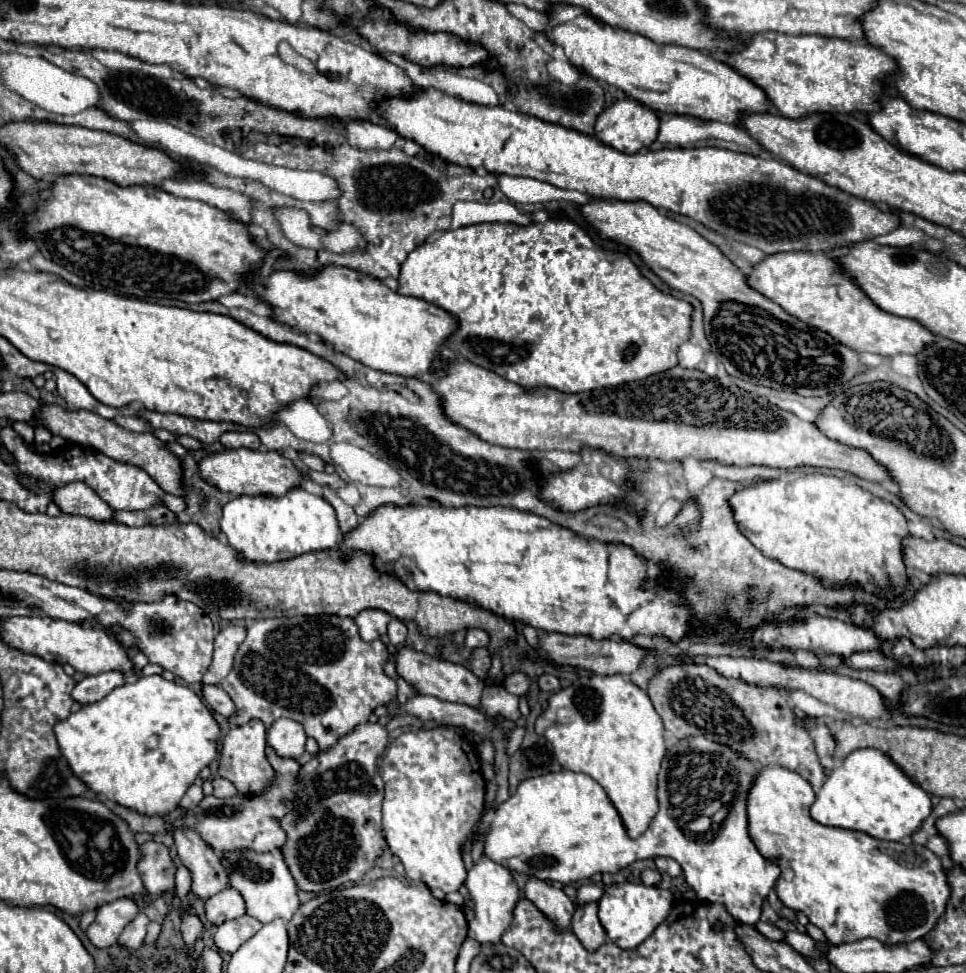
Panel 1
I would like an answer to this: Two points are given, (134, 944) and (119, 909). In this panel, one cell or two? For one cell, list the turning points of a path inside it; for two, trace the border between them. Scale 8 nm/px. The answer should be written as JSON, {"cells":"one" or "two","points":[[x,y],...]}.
{"cells":"two","points":[[117,946],[122,930],[143,909]]}

